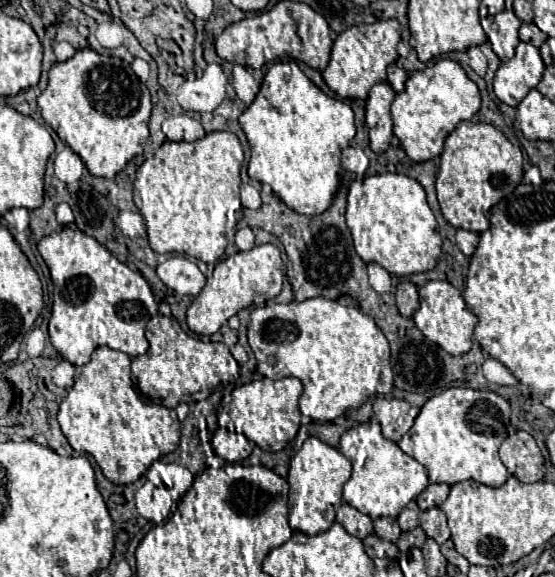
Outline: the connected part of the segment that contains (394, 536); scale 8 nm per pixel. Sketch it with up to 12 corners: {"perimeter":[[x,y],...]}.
{"perimeter":[[394,517],[374,521],[374,533],[394,543],[400,527]]}

